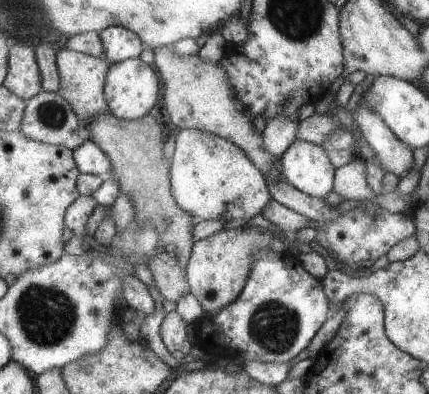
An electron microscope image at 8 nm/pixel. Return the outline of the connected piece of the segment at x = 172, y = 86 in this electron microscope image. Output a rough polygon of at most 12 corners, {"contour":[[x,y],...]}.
{"contour":[[171,45],[152,49],[167,123],[233,142],[264,177],[279,159],[228,74]]}

